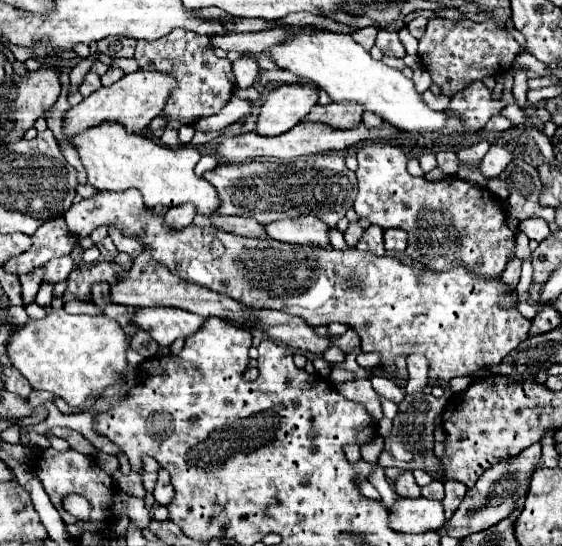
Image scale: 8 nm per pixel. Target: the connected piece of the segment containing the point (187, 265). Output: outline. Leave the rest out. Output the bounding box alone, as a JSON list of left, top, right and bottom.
[64,189,530,385]

